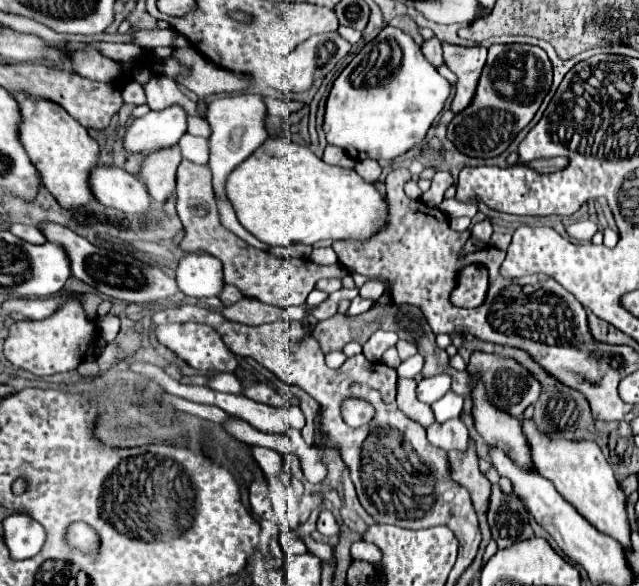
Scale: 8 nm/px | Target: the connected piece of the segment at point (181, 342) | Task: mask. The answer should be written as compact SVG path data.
M170 323L170 325L158 325L156 327L156 337L158 341L168 347L174 355L178 355L182 361L186 361L190 367L194 367L196 371L204 371L204 373L236 373L238 359L234 357L234 353L224 345L222 337L218 335L218 331L214 327L202 325L202 323Z

